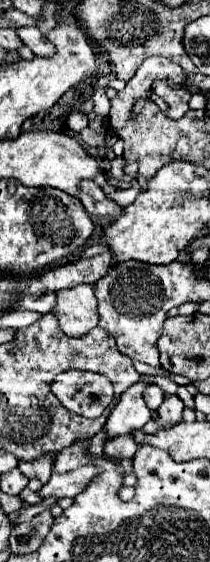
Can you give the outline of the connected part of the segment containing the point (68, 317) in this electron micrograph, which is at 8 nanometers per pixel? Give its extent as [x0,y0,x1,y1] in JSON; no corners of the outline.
[52,285,96,337]

